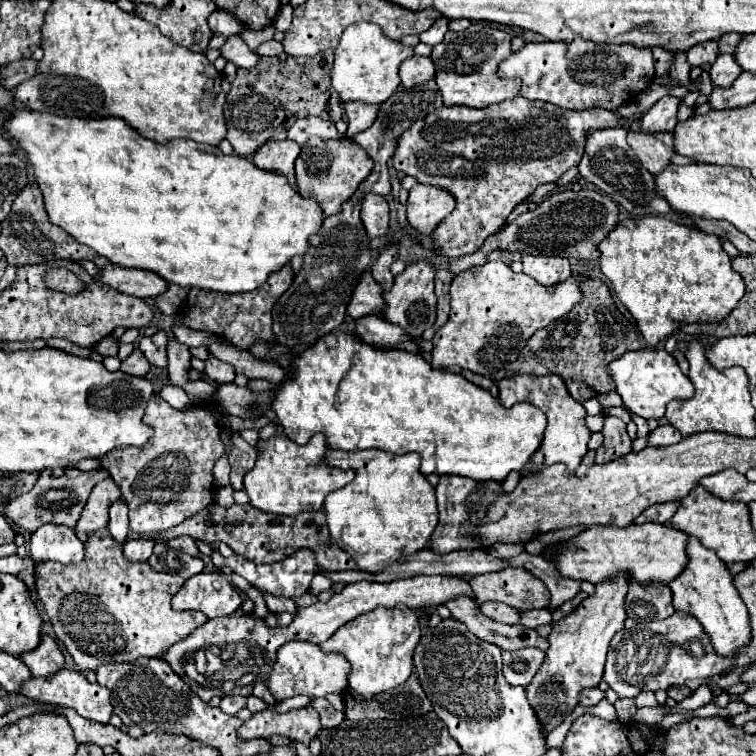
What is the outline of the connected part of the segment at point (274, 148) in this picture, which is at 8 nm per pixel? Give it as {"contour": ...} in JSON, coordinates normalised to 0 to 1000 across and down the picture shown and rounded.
{"contour":[[[386,185],[373,188],[352,188],[341,201],[336,204],[336,217],[352,228],[373,230],[381,235],[384,246],[392,251],[392,235],[389,235],[389,212],[397,204],[397,193]]]}

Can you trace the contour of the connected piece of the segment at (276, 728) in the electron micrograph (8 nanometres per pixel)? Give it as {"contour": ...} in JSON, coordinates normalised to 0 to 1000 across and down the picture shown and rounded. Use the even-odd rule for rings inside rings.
{"contour":[[[410,934],[381,939],[376,944],[365,942],[362,937],[352,937],[347,942],[333,944],[333,950],[315,963],[315,974],[323,979],[354,976],[360,971],[368,971],[402,984],[410,984],[410,976],[415,976],[421,968],[423,968],[421,942]]]}

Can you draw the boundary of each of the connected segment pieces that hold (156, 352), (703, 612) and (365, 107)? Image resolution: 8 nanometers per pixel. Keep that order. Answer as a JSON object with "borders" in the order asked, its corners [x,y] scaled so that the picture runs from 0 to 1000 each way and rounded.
{"borders":[[[[206,439],[198,447],[185,447],[183,460],[188,463],[188,468],[196,474],[196,479],[206,487],[220,487],[220,442],[217,439]]],[[[918,709],[910,712],[907,720],[907,735],[910,746],[897,759],[894,767],[889,767],[884,775],[892,786],[892,804],[905,807],[926,820],[931,833],[937,836],[947,862],[952,868],[971,868],[971,862],[992,849],[992,820],[989,807],[984,796],[976,788],[976,780],[968,772],[968,762],[963,757],[963,749],[947,735],[944,728],[929,722],[926,714]]],[[[458,135],[455,138],[455,148],[458,148],[458,159],[460,159],[460,183],[468,183],[468,177],[487,172],[497,153],[500,153],[500,138],[481,138],[481,135]]]]}

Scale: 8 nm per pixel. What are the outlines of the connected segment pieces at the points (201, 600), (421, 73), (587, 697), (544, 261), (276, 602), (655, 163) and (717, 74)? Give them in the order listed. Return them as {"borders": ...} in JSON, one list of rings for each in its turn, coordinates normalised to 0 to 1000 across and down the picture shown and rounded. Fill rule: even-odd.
{"borders":[[[[291,757],[249,765],[235,786],[228,791],[230,807],[265,807],[275,817],[304,815],[317,802],[317,783]]],[[[545,74],[542,79],[534,79],[529,85],[529,106],[537,119],[550,111],[566,108],[569,103],[574,103],[574,85],[569,77]]],[[[775,910],[775,913],[767,915],[765,931],[770,931],[770,934],[788,934],[796,923],[799,923],[799,915],[794,910]]],[[[693,336],[690,347],[693,347],[693,362],[704,365],[717,378],[735,378],[757,365],[751,341],[743,341],[743,339],[741,341],[735,339],[714,341],[714,339]]],[[[349,786],[349,794],[352,794],[352,802],[360,807],[360,810],[392,810],[392,799],[384,794],[384,791],[365,791],[360,786]]],[[[831,172],[831,190],[860,230],[876,228],[892,204],[892,185],[886,175],[839,175]]],[[[952,71],[939,90],[939,106],[952,116],[966,116],[968,108],[981,98],[981,93],[971,85],[968,71]]]]}

